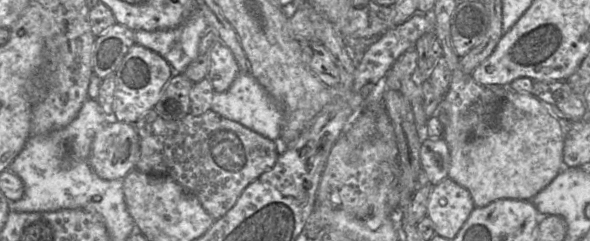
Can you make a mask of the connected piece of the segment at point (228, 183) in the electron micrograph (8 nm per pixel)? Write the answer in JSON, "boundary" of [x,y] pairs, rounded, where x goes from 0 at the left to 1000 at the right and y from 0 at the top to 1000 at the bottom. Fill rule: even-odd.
{"boundary":[[[258,452],[225,519],[237,577],[237,651],[229,697],[246,722],[292,739],[331,809],[364,917],[376,905],[398,851],[420,768],[466,685],[480,627],[471,581],[456,581],[403,506],[373,481],[359,452],[341,481],[320,469],[293,506],[281,502]]]}

